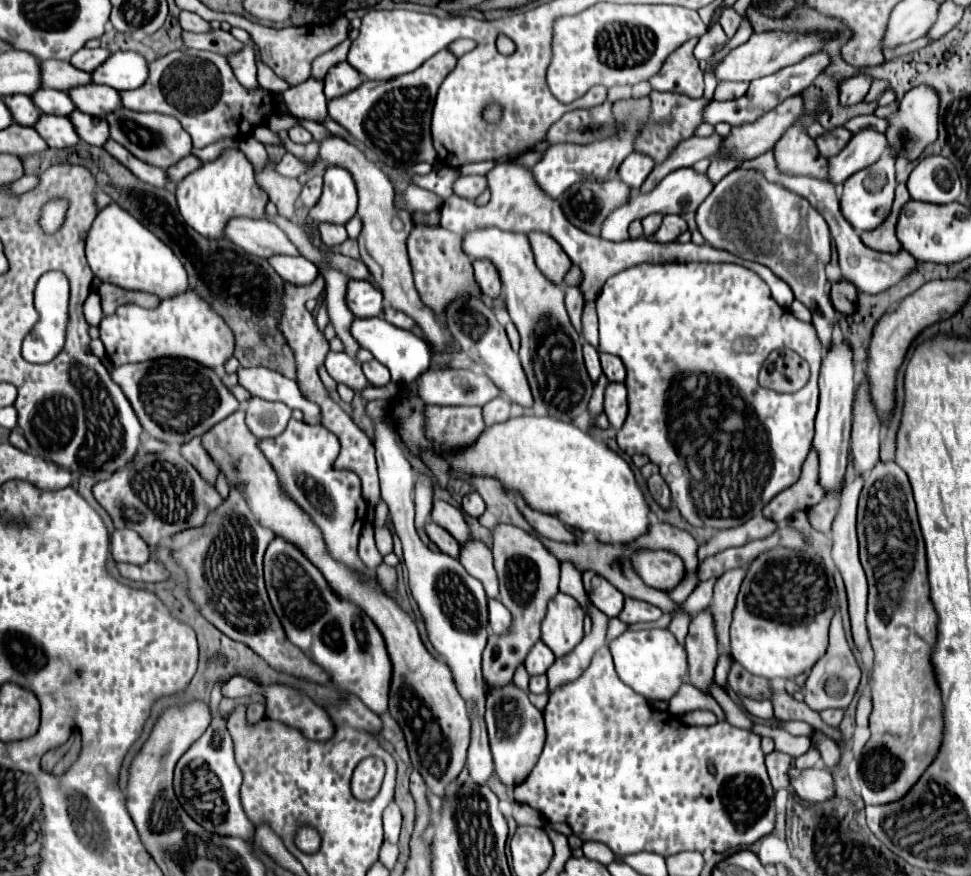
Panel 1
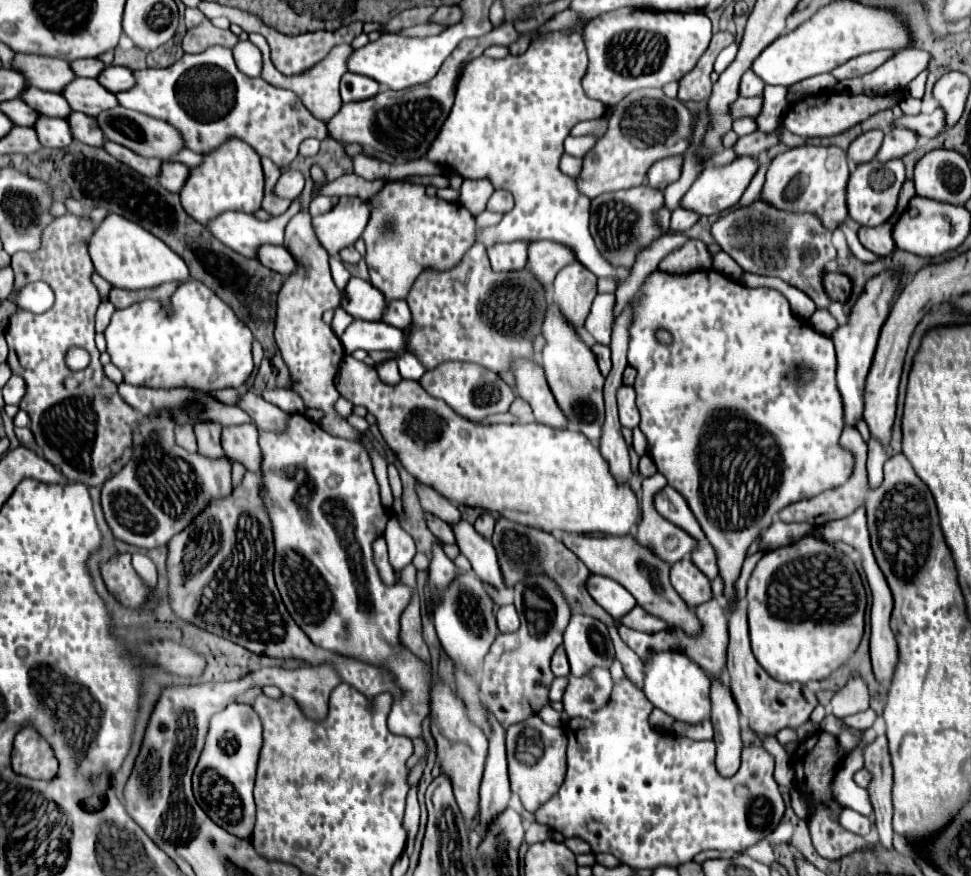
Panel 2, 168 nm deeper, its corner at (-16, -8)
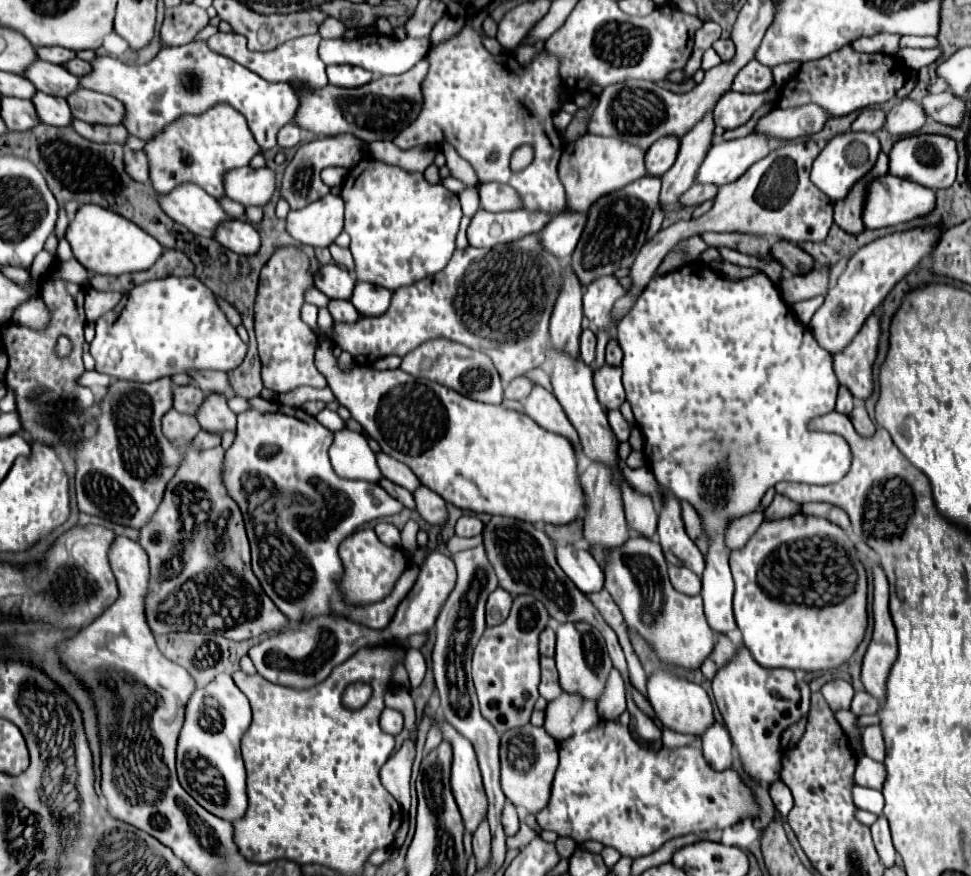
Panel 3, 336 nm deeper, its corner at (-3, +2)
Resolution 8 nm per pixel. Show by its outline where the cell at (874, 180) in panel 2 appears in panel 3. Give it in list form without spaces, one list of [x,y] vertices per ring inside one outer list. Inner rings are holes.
[[[853,130],[835,134],[825,144],[825,148],[819,152],[819,156],[813,160],[811,182],[821,192],[825,192],[831,200],[843,200],[847,196],[847,192],[851,190],[851,186],[873,168],[879,152],[881,152],[881,146],[879,146],[879,140],[875,138],[875,134],[853,132]]]

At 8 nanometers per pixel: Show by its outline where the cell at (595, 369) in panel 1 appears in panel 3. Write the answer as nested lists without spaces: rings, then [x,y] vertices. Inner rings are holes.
[[[583,330],[581,334],[581,358],[585,364],[591,364],[595,358],[595,334],[591,330]]]

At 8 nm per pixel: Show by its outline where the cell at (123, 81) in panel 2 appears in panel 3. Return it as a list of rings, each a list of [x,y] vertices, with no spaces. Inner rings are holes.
[[[79,58],[69,60],[69,64],[65,64],[65,68],[75,76],[85,76],[85,74],[91,72],[91,64],[85,62],[85,60],[79,60]]]

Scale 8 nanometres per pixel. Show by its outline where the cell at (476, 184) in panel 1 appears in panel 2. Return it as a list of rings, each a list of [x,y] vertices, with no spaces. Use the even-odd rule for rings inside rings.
[[[496,190],[496,192],[490,196],[486,210],[506,214],[508,210],[512,210],[512,206],[514,206],[514,198],[512,198],[506,190]]]

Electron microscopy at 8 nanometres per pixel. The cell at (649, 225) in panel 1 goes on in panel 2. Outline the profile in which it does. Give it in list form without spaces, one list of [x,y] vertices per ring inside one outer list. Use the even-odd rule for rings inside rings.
[[[678,208],[676,212],[672,212],[670,230],[674,230],[674,232],[684,232],[684,230],[688,230],[698,218],[700,218],[698,214],[692,214],[692,212],[684,210],[684,208]]]

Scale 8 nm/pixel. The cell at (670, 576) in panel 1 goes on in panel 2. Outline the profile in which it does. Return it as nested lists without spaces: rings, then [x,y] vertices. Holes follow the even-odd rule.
[[[682,558],[670,570],[670,582],[680,598],[690,606],[698,606],[712,598],[710,594],[710,580],[702,574],[690,558]]]

